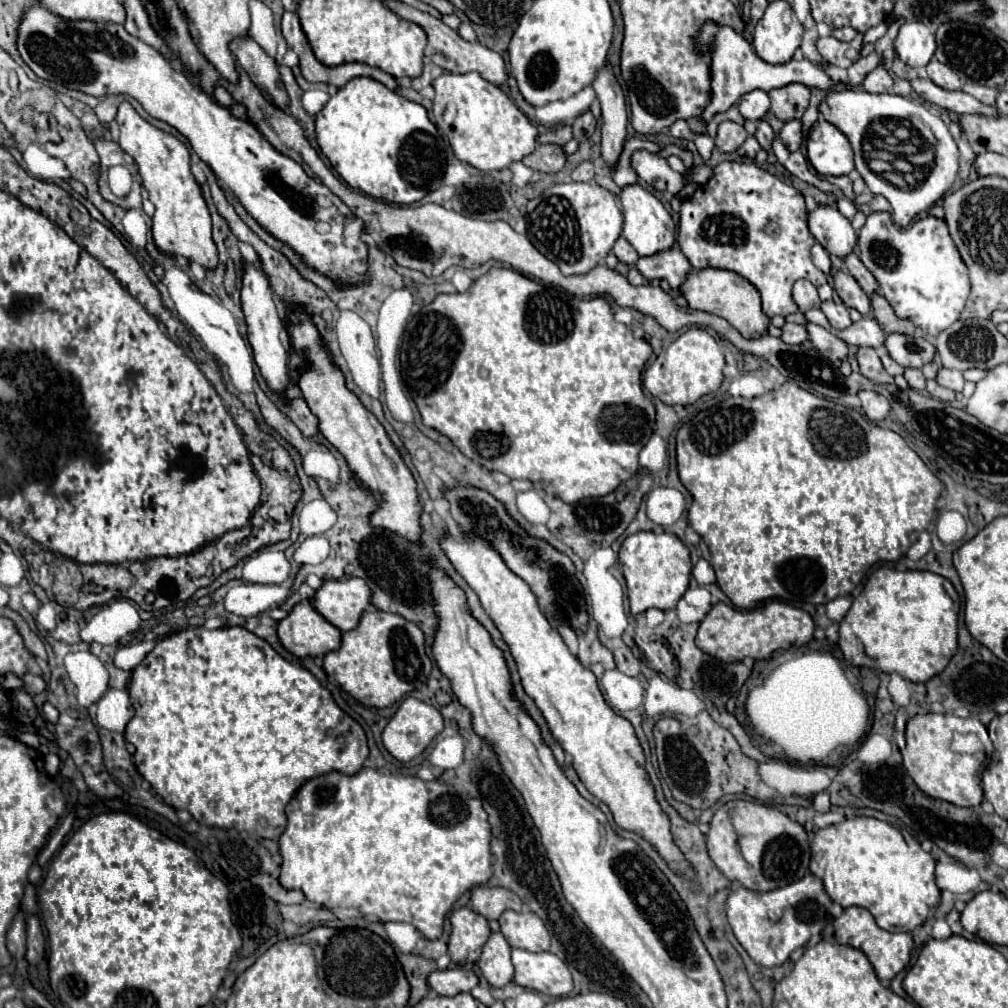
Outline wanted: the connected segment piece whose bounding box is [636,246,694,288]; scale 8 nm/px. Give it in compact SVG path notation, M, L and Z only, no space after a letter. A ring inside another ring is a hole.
M678 246L654 256L640 258L636 262L636 268L646 280L666 280L672 288L680 288L694 270L688 264L688 258L678 250Z

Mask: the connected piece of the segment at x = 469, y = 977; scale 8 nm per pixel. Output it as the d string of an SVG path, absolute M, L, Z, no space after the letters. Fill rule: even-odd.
M464 968L434 970L428 976L428 986L440 996L454 996L460 992L470 992L478 984L478 976Z

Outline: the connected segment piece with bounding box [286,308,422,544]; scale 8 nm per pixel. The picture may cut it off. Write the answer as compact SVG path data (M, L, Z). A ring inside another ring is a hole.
M292 308L292 328L288 328L290 348L296 352L308 352L308 360L312 360L312 372L304 372L300 376L300 392L306 400L312 414L318 418L318 430L322 436L346 458L348 468L360 480L362 488L376 496L376 510L370 514L370 524L374 528L386 528L412 540L412 544L420 544L422 526L422 504L416 492L416 480L398 450L390 442L382 424L368 412L356 394L346 388L344 374L336 364L332 364L332 356L328 356L328 348L324 348L324 340L320 340L320 332L316 332L316 324L300 312L300 308Z

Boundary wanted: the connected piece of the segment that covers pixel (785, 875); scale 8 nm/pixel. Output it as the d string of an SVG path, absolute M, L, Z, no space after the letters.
M730 800L720 806L710 820L706 846L718 870L728 880L738 880L750 890L766 892L782 888L794 880L800 880L808 872L810 850L806 830L780 810L758 802Z

